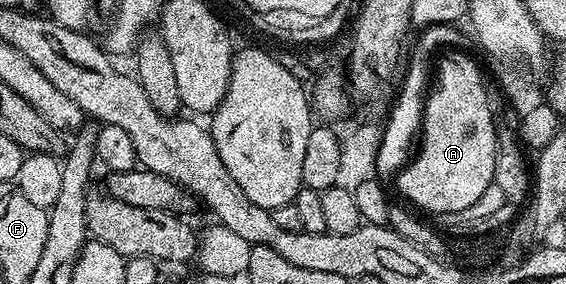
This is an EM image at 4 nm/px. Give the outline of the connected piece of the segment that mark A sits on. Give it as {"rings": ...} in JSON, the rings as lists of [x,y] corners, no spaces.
{"rings":[[[466,53],[445,54],[448,56],[437,67],[435,64],[434,86],[426,95],[418,150],[394,179],[397,189],[413,203],[411,204],[413,208],[421,207],[416,208],[421,212],[432,211],[433,216],[470,209],[470,205],[474,205],[474,201],[478,201],[478,197],[482,197],[482,193],[486,193],[486,189],[493,186],[492,178],[498,154],[496,145],[498,123],[490,105],[487,104],[487,93],[483,87],[485,76],[480,73],[479,65],[470,56],[462,54]]]}

